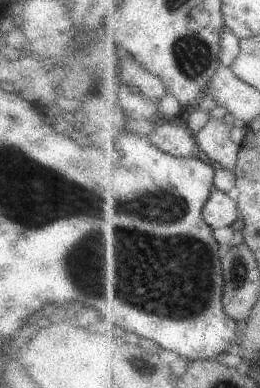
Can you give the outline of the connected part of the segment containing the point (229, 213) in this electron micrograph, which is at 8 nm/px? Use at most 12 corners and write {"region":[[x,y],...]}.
{"region":[[215,189],[203,218],[216,229],[240,214],[236,193]]}

